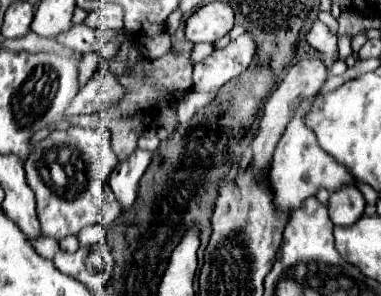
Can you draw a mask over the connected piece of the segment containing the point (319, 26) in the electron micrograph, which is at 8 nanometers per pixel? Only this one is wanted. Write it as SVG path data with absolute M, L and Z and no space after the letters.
M314 20L306 32L306 42L316 48L324 60L334 60L338 56L338 40L336 36L330 32L330 28L326 24L322 24L320 20Z

